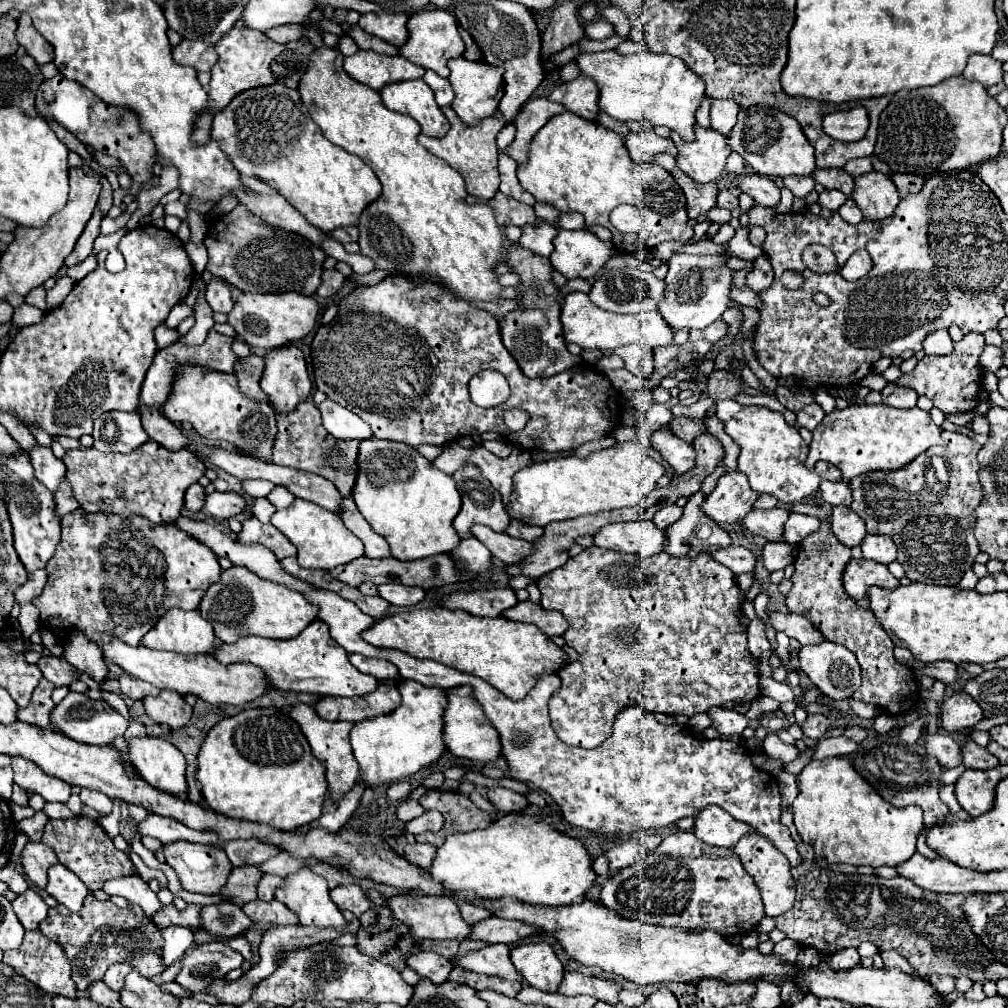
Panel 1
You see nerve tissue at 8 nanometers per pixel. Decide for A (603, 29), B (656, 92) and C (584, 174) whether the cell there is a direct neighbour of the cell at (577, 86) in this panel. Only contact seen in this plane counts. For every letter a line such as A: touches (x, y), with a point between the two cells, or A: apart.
A: apart
B: touches (596, 85)
C: touches (579, 116)

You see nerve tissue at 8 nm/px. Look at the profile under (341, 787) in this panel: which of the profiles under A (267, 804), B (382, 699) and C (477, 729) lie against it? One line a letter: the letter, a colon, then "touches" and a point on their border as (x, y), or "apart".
A: touches (312, 752)
B: touches (329, 720)
C: apart

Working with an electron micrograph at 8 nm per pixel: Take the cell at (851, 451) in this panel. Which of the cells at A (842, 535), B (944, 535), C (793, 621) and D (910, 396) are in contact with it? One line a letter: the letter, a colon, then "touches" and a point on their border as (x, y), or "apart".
A: apart
B: touches (902, 466)
C: apart
D: touches (897, 407)

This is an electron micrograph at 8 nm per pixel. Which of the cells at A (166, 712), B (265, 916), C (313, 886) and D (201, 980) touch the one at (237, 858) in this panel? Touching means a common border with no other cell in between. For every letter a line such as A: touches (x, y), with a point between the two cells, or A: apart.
A: apart
B: apart
C: apart
D: apart

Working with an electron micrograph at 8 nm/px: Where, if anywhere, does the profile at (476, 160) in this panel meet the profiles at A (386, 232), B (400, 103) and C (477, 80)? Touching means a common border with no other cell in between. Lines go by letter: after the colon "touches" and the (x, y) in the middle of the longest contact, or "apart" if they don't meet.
A: touches (445, 162)
B: touches (446, 132)
C: touches (464, 122)

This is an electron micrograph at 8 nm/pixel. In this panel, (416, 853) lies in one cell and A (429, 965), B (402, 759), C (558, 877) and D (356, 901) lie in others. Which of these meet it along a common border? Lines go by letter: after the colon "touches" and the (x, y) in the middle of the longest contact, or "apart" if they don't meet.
A: apart
B: apart
C: touches (433, 859)
D: apart

